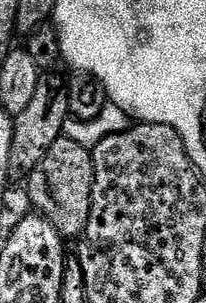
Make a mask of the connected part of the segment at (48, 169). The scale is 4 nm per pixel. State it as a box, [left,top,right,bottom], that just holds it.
[28,136,93,239]

